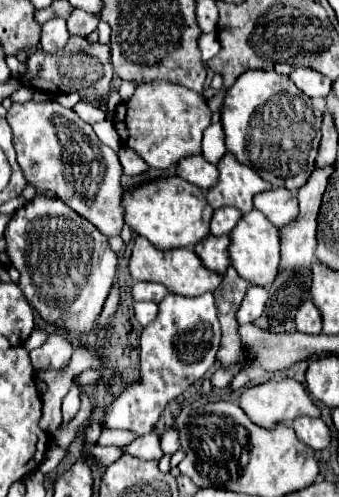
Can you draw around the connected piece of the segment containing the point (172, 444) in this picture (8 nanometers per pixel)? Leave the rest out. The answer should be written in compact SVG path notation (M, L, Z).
M168 429L168 431L162 435L162 451L164 451L166 455L174 455L178 449L180 449L178 431L174 431L174 429Z

